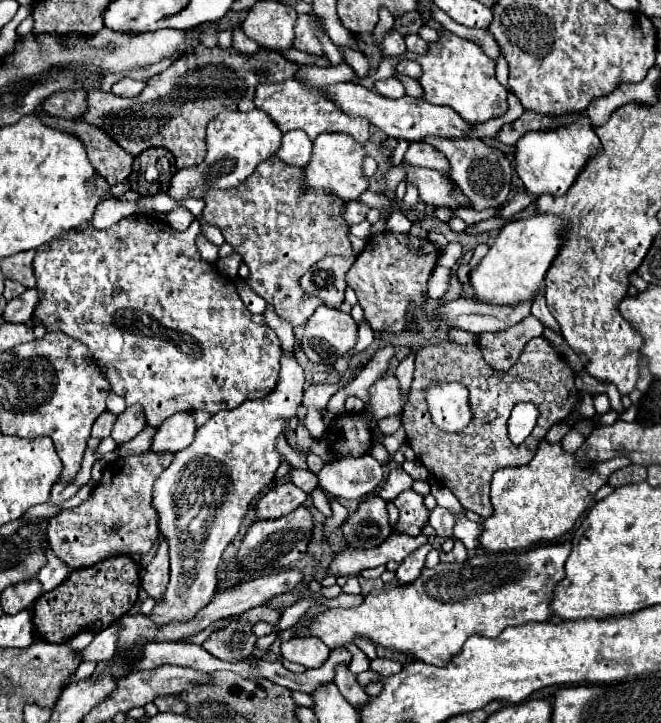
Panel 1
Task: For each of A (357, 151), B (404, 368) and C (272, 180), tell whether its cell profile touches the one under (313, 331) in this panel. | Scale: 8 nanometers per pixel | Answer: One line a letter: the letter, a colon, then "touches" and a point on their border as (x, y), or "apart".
A: apart
B: apart
C: touches (311, 315)

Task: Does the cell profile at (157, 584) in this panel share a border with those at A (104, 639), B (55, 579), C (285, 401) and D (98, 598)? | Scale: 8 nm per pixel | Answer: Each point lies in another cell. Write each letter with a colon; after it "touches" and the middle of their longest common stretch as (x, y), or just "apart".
A: apart
B: apart
C: touches (169, 568)
D: touches (140, 578)

